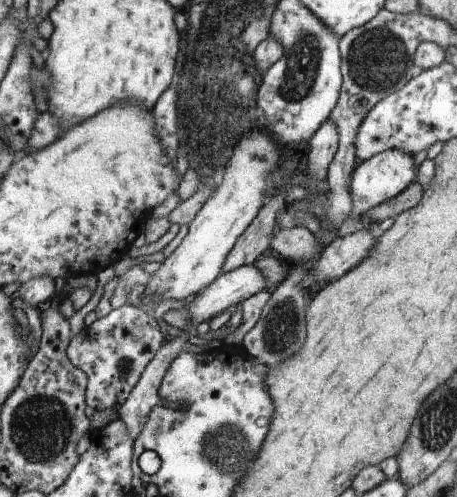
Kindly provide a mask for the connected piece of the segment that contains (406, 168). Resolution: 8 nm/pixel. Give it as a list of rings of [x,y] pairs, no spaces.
[[[387,149],[374,154],[369,160],[363,161],[355,170],[352,176],[352,197],[355,212],[358,217],[364,220],[374,206],[396,197],[413,180],[415,166],[411,154],[399,149]]]

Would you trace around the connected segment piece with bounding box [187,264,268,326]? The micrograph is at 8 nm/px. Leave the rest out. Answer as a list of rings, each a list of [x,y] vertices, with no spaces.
[[[256,264],[224,272],[201,295],[191,299],[193,302],[187,309],[187,320],[191,320],[195,326],[199,322],[209,321],[225,312],[229,306],[243,303],[267,288],[268,278]]]

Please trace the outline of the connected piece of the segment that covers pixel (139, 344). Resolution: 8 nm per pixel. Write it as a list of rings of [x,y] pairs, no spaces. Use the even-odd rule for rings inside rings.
[[[125,303],[98,318],[72,338],[68,355],[73,364],[88,374],[86,401],[91,410],[118,409],[128,400],[148,364],[156,358],[168,339],[163,335],[154,317],[149,316],[142,307]]]

